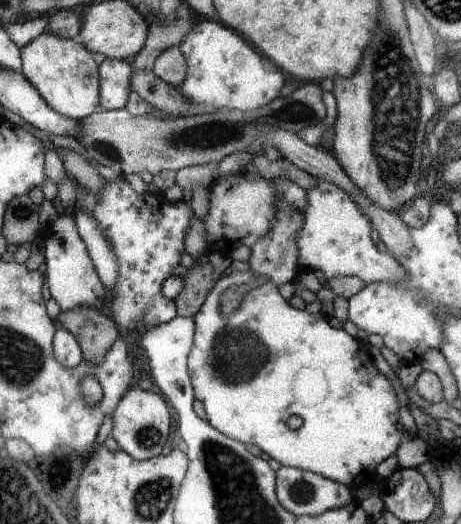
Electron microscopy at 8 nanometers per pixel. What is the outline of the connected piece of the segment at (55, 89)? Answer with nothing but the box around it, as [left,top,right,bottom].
[20,32,100,121]

